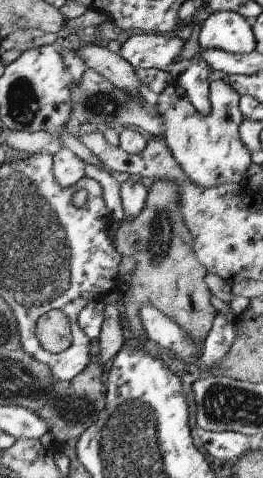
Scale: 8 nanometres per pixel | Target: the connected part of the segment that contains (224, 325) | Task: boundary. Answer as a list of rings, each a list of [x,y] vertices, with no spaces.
[[[217,313],[211,330],[209,330],[205,339],[203,354],[200,356],[197,365],[211,368],[213,364],[221,362],[223,356],[229,352],[235,336],[236,330],[234,329],[234,325],[231,322],[227,322],[225,316]]]

